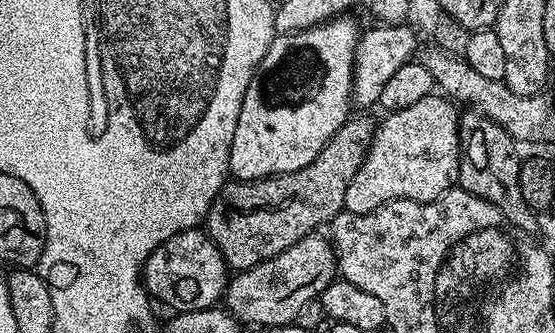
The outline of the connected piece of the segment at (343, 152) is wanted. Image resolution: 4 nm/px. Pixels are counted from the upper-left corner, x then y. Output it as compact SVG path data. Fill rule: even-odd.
M349 117L344 122L342 129L330 137L330 141L310 161L310 165L302 165L302 169L294 169L290 173L269 175L266 179L242 179L239 181L225 182L224 188L214 197L208 207L206 230L208 236L218 245L222 257L228 262L233 272L249 271L254 265L272 259L278 253L290 249L302 237L313 234L323 225L331 224L332 218L344 210L346 189L350 189L350 181L354 181L354 173L362 169L362 161L372 144L372 136L376 134L377 124L368 119Z

